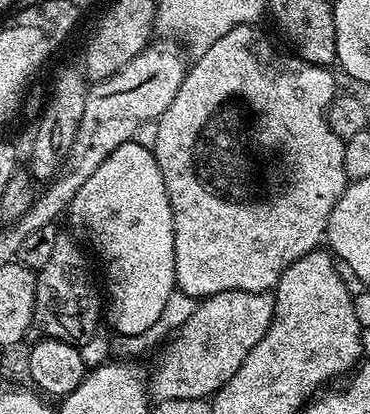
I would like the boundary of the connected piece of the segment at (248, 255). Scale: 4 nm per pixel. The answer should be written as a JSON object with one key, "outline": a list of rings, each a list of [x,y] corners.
{"outline":[[[255,24],[239,25],[222,39],[218,39],[206,52],[195,58],[196,62],[187,66],[182,87],[178,87],[178,95],[166,107],[166,111],[158,121],[156,136],[156,162],[162,171],[162,179],[166,183],[166,195],[170,199],[170,211],[174,219],[174,275],[177,290],[188,297],[203,299],[212,297],[222,291],[254,291],[266,293],[275,290],[280,276],[302,255],[312,252],[325,240],[328,232],[330,211],[334,211],[334,203],[344,194],[350,183],[346,175],[346,155],[344,140],[328,125],[328,106],[338,96],[336,81],[332,78],[332,69],[323,65],[306,62],[291,52],[279,53],[268,42],[268,37]]]}

